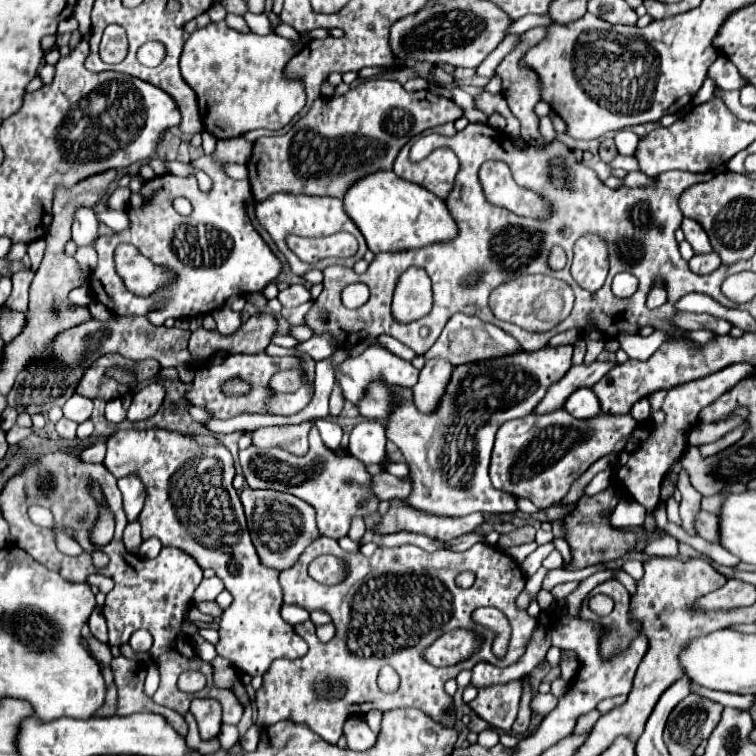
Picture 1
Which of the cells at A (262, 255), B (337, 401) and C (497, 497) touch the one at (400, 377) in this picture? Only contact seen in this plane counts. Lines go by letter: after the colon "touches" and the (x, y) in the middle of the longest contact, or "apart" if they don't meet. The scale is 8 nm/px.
A: apart
B: touches (341, 388)
C: touches (402, 387)

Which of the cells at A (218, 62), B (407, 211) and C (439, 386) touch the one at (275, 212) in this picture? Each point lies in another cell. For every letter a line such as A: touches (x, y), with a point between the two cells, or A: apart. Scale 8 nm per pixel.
A: apart
B: touches (356, 224)
C: apart

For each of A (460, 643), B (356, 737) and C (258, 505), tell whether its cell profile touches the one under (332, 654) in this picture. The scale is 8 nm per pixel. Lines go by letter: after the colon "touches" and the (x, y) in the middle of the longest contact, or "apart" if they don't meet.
A: touches (438, 638)
B: touches (346, 718)
C: touches (299, 555)

